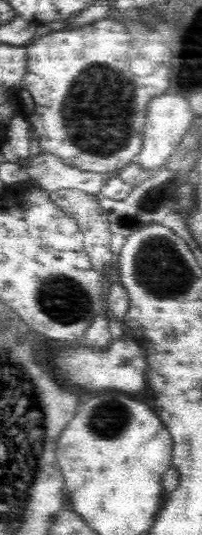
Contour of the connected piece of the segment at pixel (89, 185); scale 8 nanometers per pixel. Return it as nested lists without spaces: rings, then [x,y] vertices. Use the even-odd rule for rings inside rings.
[[[40,152],[37,157],[26,158],[29,179],[38,182],[46,191],[60,188],[86,190],[98,194],[104,186],[104,176],[95,172],[64,164],[55,154]]]

